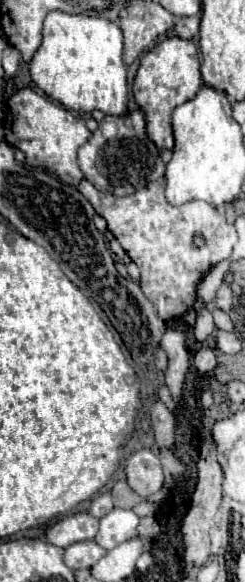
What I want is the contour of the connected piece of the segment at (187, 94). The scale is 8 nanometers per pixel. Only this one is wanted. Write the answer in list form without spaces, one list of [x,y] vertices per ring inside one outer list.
[[[170,36],[162,42],[158,42],[144,58],[140,60],[140,68],[136,72],[136,82],[132,86],[134,100],[142,108],[146,116],[146,134],[158,148],[172,150],[174,146],[174,134],[170,128],[170,112],[184,104],[186,100],[192,100],[202,86],[200,76],[200,58],[198,48],[190,40],[182,40],[178,36]]]

